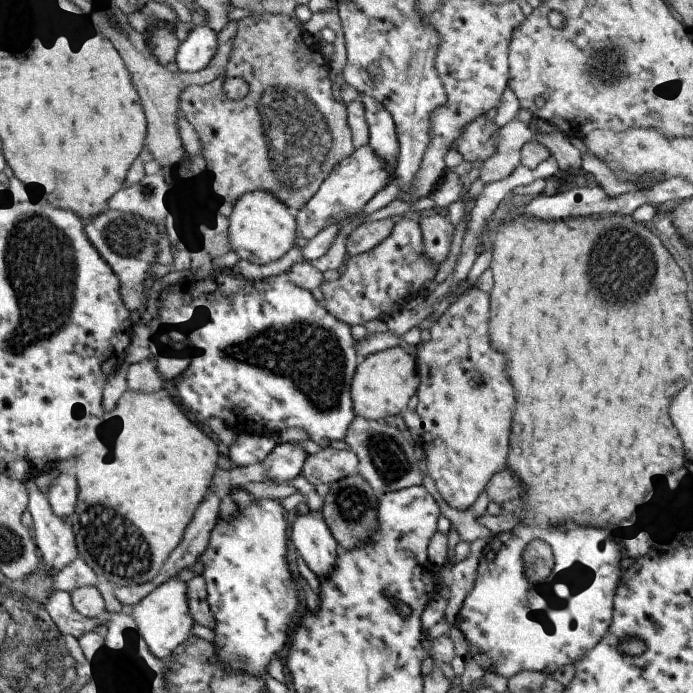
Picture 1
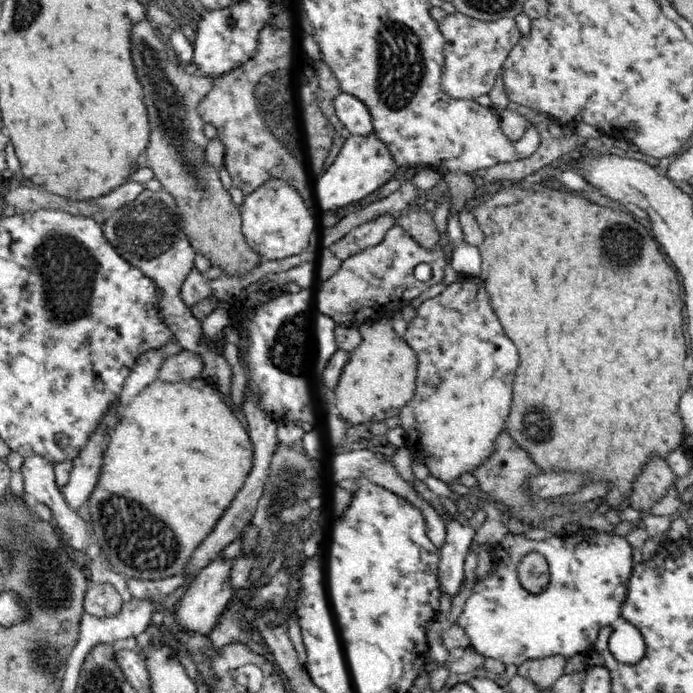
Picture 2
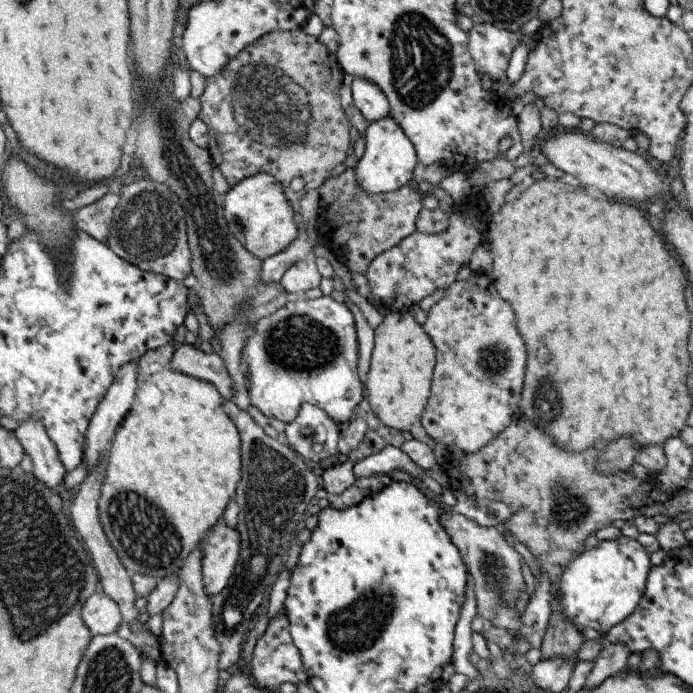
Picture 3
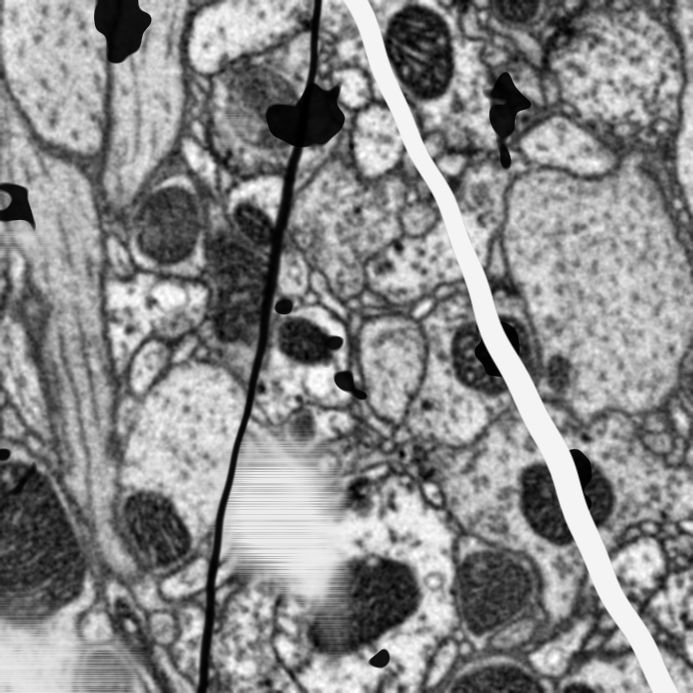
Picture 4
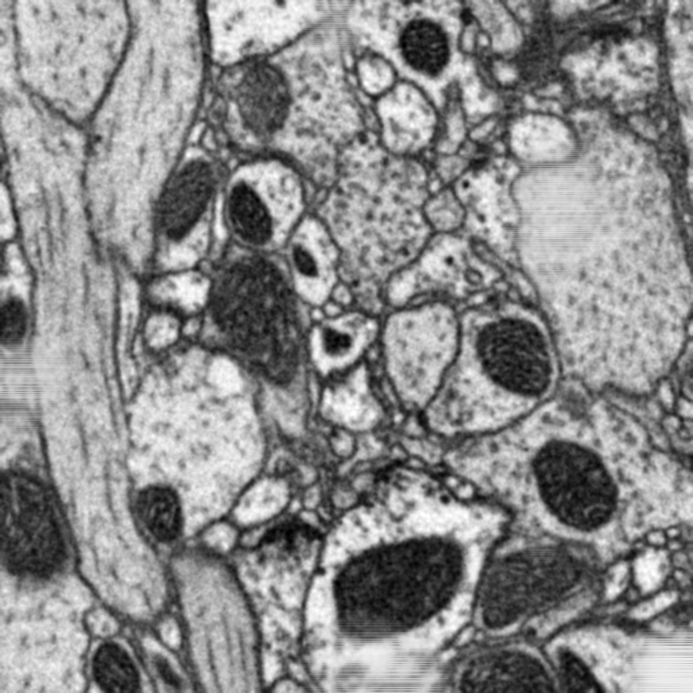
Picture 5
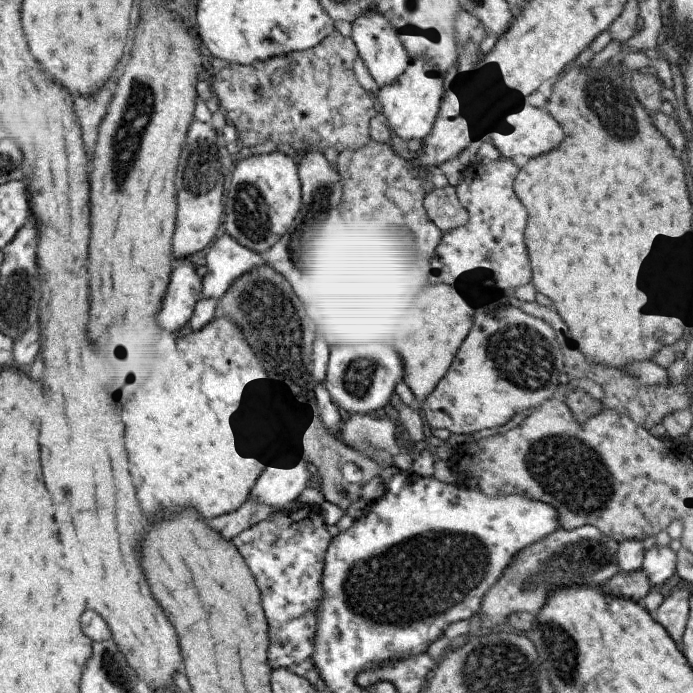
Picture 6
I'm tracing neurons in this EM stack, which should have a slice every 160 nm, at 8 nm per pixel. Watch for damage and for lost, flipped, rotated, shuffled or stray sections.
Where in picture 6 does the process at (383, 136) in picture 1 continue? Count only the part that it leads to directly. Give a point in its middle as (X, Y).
(376, 36)

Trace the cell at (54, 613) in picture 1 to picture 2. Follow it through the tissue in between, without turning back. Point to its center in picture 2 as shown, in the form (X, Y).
(138, 614)

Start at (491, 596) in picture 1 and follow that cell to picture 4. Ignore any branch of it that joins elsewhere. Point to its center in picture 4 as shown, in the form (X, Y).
(634, 572)

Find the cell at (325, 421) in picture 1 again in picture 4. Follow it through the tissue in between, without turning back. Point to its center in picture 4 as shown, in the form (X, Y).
(311, 357)

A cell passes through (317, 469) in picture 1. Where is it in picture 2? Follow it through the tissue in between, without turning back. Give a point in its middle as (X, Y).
(364, 465)

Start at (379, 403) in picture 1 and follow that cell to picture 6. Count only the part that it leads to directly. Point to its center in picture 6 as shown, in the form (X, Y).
(429, 333)

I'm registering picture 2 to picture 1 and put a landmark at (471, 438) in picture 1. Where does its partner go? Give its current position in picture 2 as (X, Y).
(465, 439)

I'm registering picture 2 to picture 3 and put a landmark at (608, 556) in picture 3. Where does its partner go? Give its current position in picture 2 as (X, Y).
(604, 556)

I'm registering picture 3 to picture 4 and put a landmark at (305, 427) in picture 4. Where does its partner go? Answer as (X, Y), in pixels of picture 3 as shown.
(319, 425)

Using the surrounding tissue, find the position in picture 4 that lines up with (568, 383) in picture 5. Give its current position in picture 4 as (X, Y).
(570, 377)

